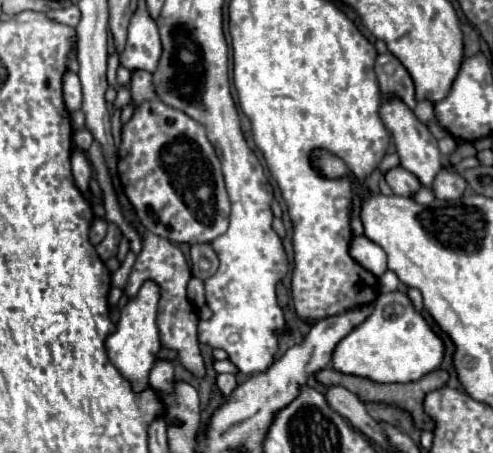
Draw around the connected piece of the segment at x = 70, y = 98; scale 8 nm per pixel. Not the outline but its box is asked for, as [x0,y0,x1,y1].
[64,71,82,111]

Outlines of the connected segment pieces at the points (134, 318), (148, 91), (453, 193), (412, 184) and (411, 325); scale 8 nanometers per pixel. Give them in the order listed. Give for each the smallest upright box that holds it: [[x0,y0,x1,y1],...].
[[106,279,160,391],[132,71,156,103],[432,169,466,201],[384,167,420,197],[332,291,444,383]]

